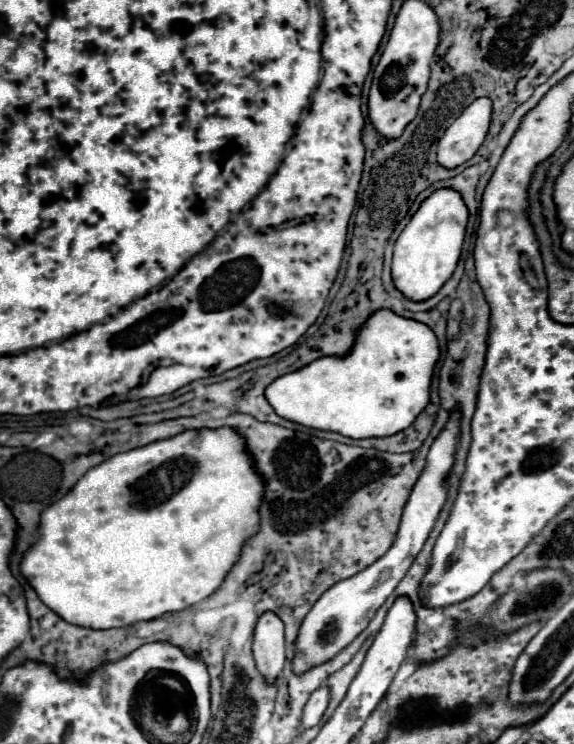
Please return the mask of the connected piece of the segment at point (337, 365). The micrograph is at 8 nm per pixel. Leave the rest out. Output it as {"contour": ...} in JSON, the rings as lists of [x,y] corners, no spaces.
{"contour":[[[381,308],[361,324],[355,336],[355,344],[345,356],[323,356],[295,372],[279,376],[267,386],[265,398],[281,418],[295,424],[339,432],[349,438],[391,436],[411,426],[417,414],[429,404],[429,384],[437,360],[439,342],[429,326]]]}

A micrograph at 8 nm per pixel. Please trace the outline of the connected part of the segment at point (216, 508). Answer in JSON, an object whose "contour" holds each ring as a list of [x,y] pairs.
{"contour":[[[203,428],[203,430],[185,430],[177,436],[165,438],[151,442],[147,446],[115,454],[113,458],[101,462],[99,466],[91,468],[71,490],[65,494],[59,502],[51,504],[41,518],[39,526],[39,536],[37,542],[29,548],[29,552],[23,556],[21,562],[21,574],[29,580],[29,584],[35,588],[37,596],[45,606],[49,606],[55,614],[59,614],[63,620],[83,626],[83,628],[93,628],[93,630],[109,630],[109,628],[123,628],[129,624],[137,622],[149,622],[155,620],[167,612],[179,612],[185,610],[193,604],[203,602],[209,598],[227,578],[229,570],[239,562],[243,544],[255,536],[261,528],[261,516],[259,516],[259,506],[265,498],[265,478],[259,474],[255,466],[255,458],[247,448],[245,438],[239,434],[237,428]]]}

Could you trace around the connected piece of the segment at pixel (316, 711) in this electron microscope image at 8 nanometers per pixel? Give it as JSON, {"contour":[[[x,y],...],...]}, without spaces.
{"contour":[[[323,684],[321,688],[317,688],[311,694],[309,702],[305,704],[305,710],[303,710],[303,726],[305,728],[311,728],[311,726],[319,724],[321,718],[323,718],[323,714],[325,714],[325,710],[327,710],[327,706],[329,706],[329,686]]]}

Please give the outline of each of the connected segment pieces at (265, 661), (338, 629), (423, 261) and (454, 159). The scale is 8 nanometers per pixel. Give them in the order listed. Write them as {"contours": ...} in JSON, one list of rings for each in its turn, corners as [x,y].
{"contours":[[[[265,612],[259,616],[257,620],[257,626],[255,626],[255,634],[257,634],[257,642],[253,638],[253,654],[255,654],[255,662],[259,666],[259,672],[269,680],[273,682],[281,670],[283,670],[283,664],[285,664],[285,636],[283,636],[283,620],[275,614],[275,612]]],[[[453,410],[445,428],[431,444],[431,450],[427,454],[427,466],[421,472],[407,504],[403,510],[403,518],[399,524],[397,540],[393,548],[381,556],[375,564],[365,568],[363,572],[337,582],[331,586],[309,610],[305,620],[301,622],[297,640],[295,640],[295,658],[291,660],[291,670],[295,674],[305,674],[311,668],[317,668],[329,660],[333,660],[343,648],[347,648],[369,624],[369,620],[375,616],[375,612],[383,606],[383,602],[389,598],[389,594],[395,590],[395,586],[401,582],[401,578],[407,574],[409,566],[413,564],[415,556],[423,548],[429,532],[433,530],[437,516],[447,500],[447,478],[455,464],[455,450],[457,442],[461,438],[461,410]]],[[[441,188],[423,200],[419,210],[401,232],[393,252],[393,282],[407,298],[431,298],[431,294],[435,294],[443,282],[451,278],[461,256],[467,222],[469,210],[457,190]]],[[[477,98],[439,140],[437,158],[445,168],[467,162],[483,144],[491,120],[491,98]]]]}

